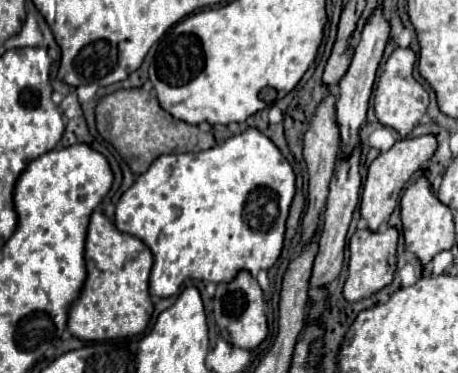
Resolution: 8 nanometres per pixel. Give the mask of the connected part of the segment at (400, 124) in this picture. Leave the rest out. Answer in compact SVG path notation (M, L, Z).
M400 47L394 49L394 53L384 65L384 71L380 73L378 89L374 97L374 109L376 109L378 121L386 127L396 129L400 135L408 135L428 107L428 93L412 75L414 61L416 61L416 53L412 49L400 49Z

